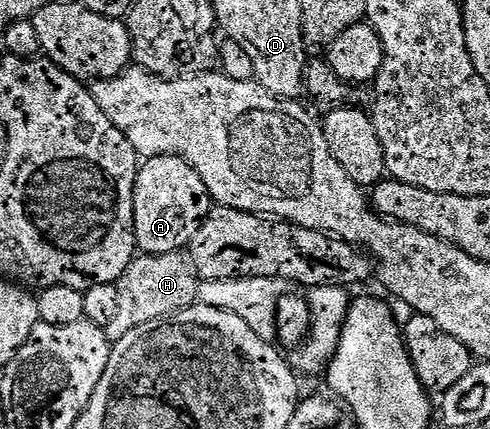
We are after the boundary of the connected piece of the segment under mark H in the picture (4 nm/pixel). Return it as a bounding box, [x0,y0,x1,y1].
[104,252,199,345]

